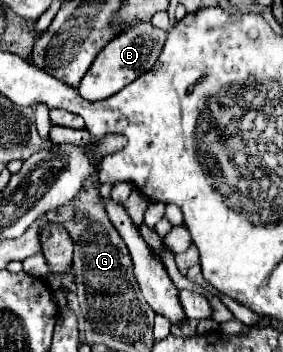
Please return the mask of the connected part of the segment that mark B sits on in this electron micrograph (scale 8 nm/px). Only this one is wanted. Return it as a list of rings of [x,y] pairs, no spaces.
[[[140,23],[138,27],[132,27],[124,33],[120,33],[118,37],[114,37],[92,61],[88,73],[82,77],[80,81],[80,95],[88,101],[100,101],[106,99],[114,93],[118,93],[120,89],[124,89],[128,83],[132,83],[134,79],[138,79],[142,73],[150,71],[154,67],[154,63],[158,61],[158,55],[164,47],[166,41],[166,31],[154,27],[152,23]]]

